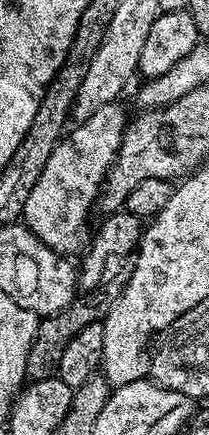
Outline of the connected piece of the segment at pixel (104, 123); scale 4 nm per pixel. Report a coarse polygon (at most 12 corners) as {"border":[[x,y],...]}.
{"border":[[120,105],[80,119],[51,152],[23,224],[65,256],[117,159]]}

